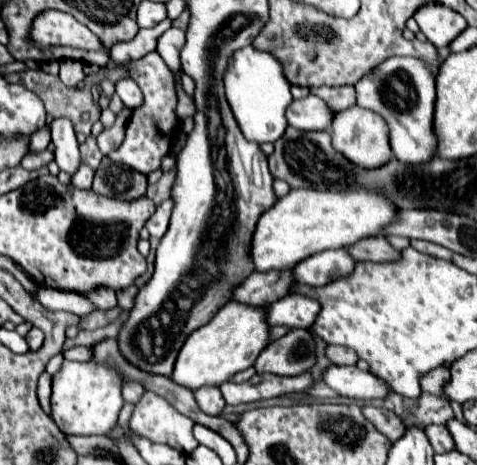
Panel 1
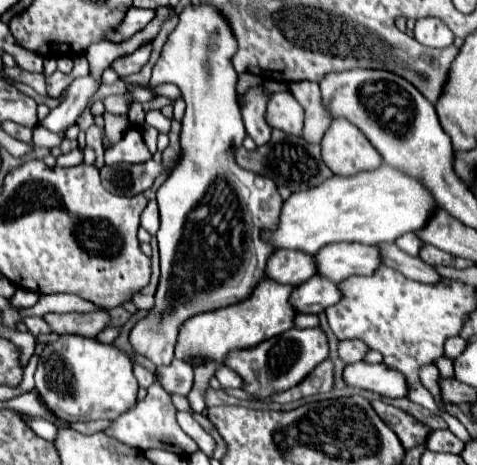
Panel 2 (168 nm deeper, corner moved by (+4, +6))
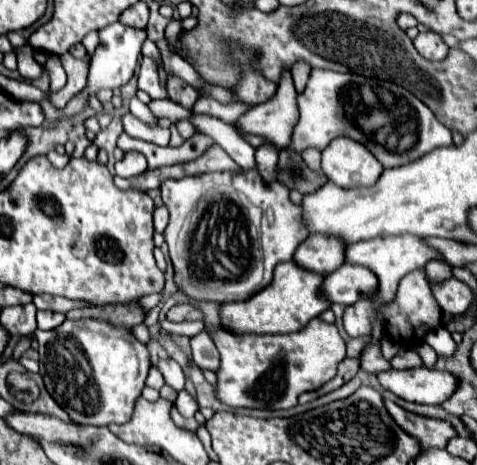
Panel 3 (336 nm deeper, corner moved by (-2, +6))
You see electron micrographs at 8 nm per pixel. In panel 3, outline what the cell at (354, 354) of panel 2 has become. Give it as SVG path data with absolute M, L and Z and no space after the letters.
M371 337L365 345L365 349L361 351L361 369L367 373L379 373L389 369L389 361L381 355L381 347L379 347L379 339Z

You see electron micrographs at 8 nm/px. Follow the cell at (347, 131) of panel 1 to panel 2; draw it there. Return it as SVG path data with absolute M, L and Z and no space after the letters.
M335 119L321 139L321 157L333 175L351 177L377 169L383 159L367 137L347 119Z

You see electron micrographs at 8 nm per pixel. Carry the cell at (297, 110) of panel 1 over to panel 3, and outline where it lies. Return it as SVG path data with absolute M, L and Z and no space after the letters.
M285 73L277 85L275 95L265 103L255 105L237 123L245 133L261 135L279 149L289 147L297 121L299 121L297 91L293 87L291 75Z

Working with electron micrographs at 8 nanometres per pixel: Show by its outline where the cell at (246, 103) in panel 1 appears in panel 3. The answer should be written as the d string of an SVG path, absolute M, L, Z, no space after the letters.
M271 143L257 147L255 153L257 171L265 181L275 181L275 159L277 159L277 149Z

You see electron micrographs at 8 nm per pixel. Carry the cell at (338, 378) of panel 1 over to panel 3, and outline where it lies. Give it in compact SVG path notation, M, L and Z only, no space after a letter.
M389 369L377 373L379 383L395 393L397 397L413 403L427 403L439 405L455 391L455 379L449 373L439 373L437 369Z

